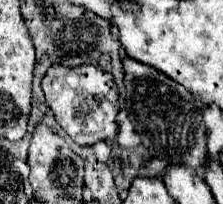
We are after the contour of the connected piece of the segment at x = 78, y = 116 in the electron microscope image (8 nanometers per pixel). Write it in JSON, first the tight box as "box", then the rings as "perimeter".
{"box":[42,64,118,146],"perimeter":[[[52,64],[42,80],[42,90],[46,94],[46,104],[56,116],[56,122],[68,132],[68,136],[80,144],[90,146],[98,140],[114,140],[118,132],[116,114],[118,106],[118,88],[110,72],[86,64],[80,66],[80,74],[76,68],[64,68],[62,64]]]}

